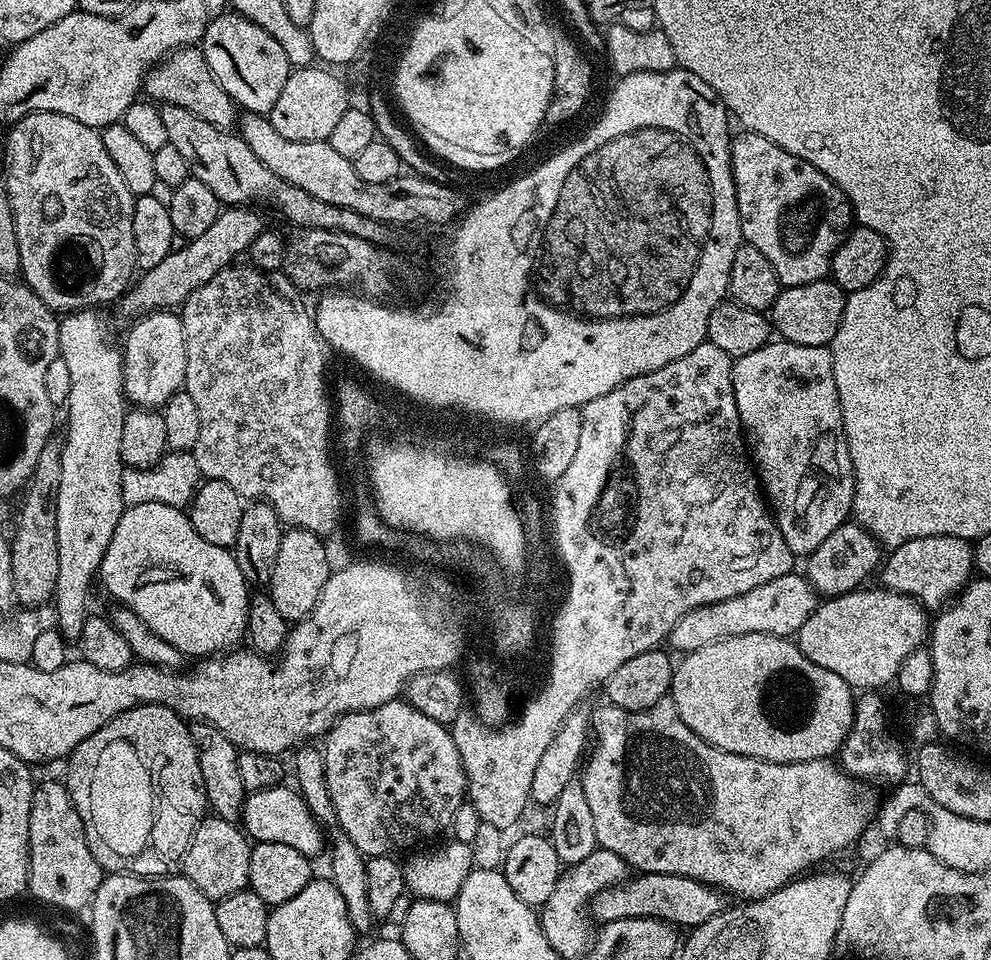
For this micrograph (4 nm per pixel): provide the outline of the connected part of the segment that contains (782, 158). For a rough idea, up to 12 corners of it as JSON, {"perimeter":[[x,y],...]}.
{"perimeter":[[762,132],[732,138],[741,237],[825,279],[851,202]]}

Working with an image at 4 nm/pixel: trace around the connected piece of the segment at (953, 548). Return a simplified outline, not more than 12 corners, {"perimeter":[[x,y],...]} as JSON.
{"perimeter":[[957,536],[902,542],[879,583],[943,609],[973,579]]}

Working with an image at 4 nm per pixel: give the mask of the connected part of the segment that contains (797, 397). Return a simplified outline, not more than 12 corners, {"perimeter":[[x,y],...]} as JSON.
{"perimeter":[[831,351],[735,357],[740,426],[793,557],[852,516]]}

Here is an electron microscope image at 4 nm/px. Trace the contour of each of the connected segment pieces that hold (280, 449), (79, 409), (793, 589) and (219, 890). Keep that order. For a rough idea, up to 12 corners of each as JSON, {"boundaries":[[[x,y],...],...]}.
{"boundaries":[[[283,271],[179,309],[201,477],[340,520],[325,345]],[[96,310],[59,321],[70,370],[55,627],[79,641],[126,507],[124,353]],[[793,570],[698,606],[673,653],[742,634],[795,637],[818,594]],[[208,814],[182,874],[207,900],[248,888],[252,844]]]}

